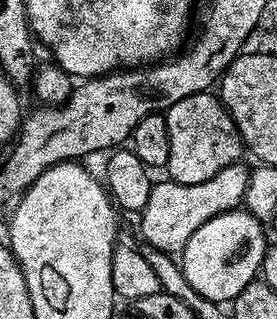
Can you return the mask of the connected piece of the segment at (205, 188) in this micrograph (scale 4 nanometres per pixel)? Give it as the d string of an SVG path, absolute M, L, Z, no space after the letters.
M237 163L230 167L224 167L222 171L218 171L218 175L206 179L206 183L178 183L171 179L157 180L150 191L150 199L146 199L146 207L141 209L138 214L141 239L150 248L157 249L160 253L179 254L186 247L190 235L194 235L194 231L198 231L198 227L202 227L202 223L206 223L223 213L228 213L231 209L241 208L248 190L249 176L249 166L246 167L244 163Z

